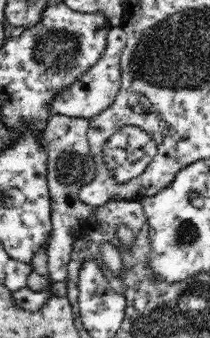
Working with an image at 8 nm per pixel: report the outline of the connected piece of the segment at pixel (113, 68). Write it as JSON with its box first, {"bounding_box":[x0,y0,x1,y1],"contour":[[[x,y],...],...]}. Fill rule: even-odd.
{"bounding_box":[50,27,127,118],"contour":[[[112,27],[107,34],[107,46],[102,57],[89,68],[66,91],[62,91],[54,100],[50,100],[50,114],[62,114],[69,117],[94,118],[104,112],[116,98],[121,88],[121,70],[119,60],[127,43],[127,35],[121,27]]]}

